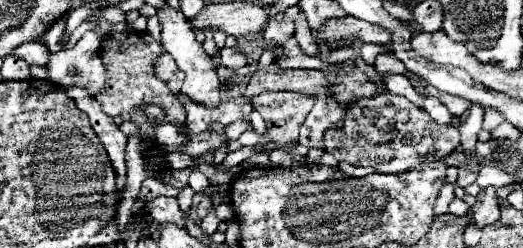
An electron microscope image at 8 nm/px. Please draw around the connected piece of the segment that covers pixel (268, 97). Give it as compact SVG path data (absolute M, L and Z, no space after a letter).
M264 92L252 102L254 110L266 120L266 134L256 144L260 150L264 142L272 140L278 146L290 146L298 142L298 128L312 110L308 96L296 92Z

